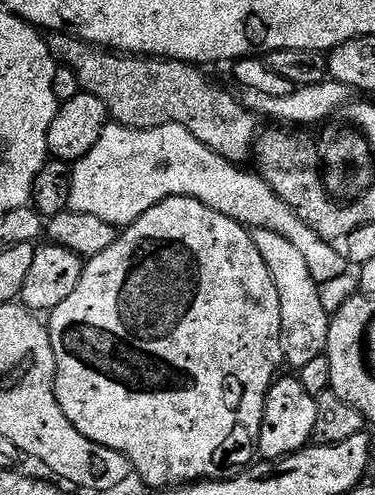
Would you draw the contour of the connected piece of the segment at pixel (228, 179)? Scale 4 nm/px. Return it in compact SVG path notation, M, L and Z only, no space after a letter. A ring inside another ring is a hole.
M110 123L103 135L99 135L99 143L73 165L69 208L95 215L112 225L132 225L148 209L169 197L194 197L250 230L271 230L288 238L302 252L311 277L320 286L323 307L329 314L337 313L343 303L358 296L358 278L346 273L348 258L340 248L307 227L256 172L248 173L240 164L223 159L199 143L187 127L129 129L126 125Z

